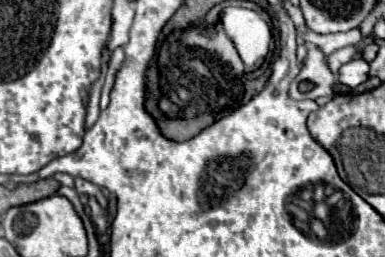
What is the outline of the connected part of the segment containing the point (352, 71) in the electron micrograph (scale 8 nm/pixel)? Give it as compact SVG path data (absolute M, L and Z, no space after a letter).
M352 59L350 63L342 65L338 71L338 79L342 85L346 87L358 87L360 83L364 83L368 79L368 63L364 59Z

